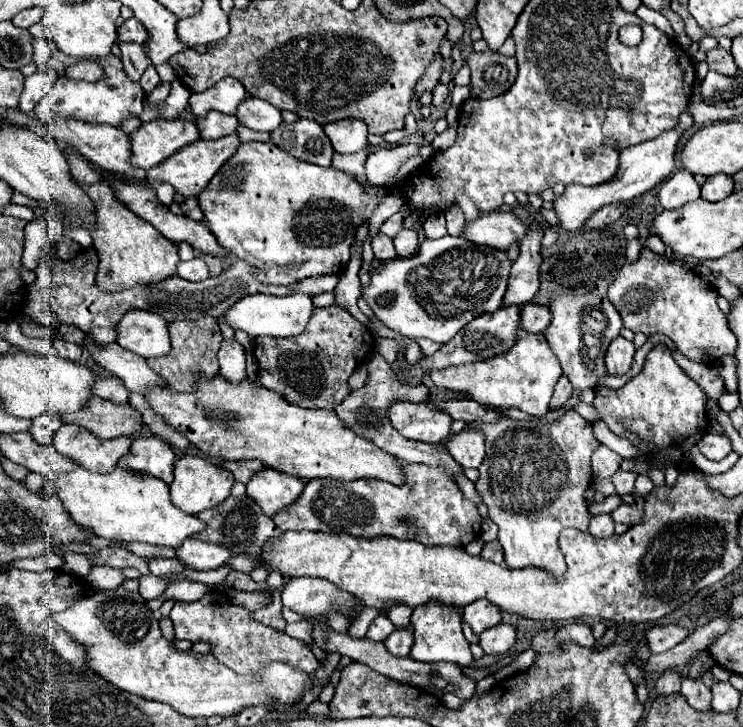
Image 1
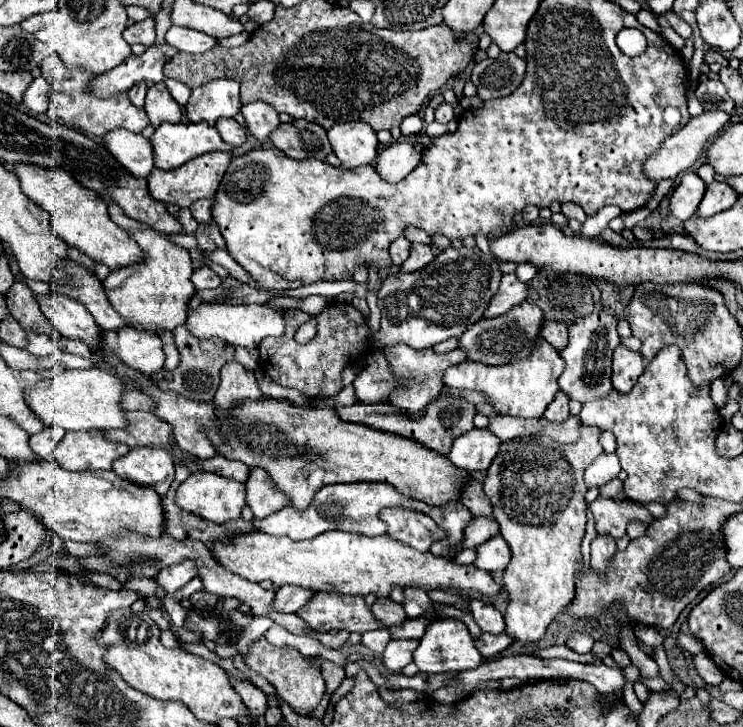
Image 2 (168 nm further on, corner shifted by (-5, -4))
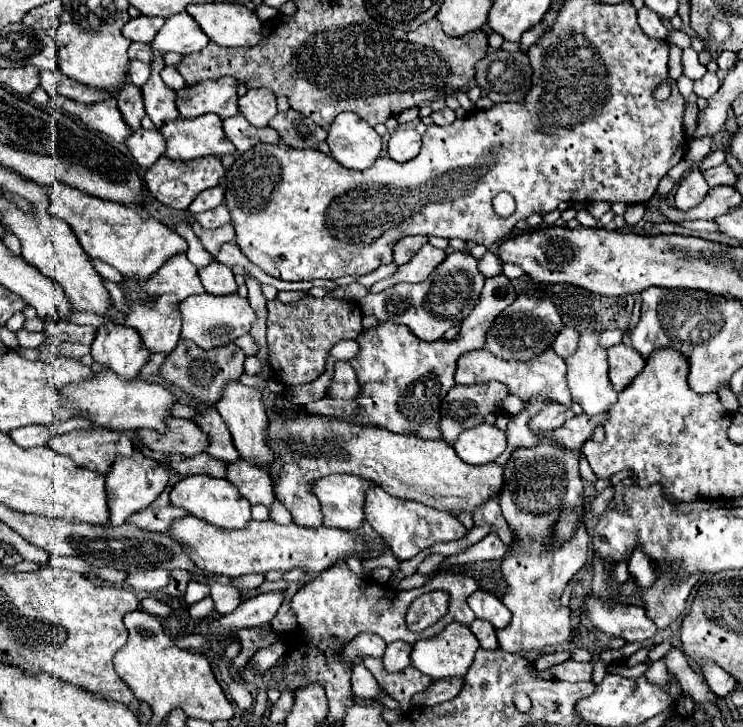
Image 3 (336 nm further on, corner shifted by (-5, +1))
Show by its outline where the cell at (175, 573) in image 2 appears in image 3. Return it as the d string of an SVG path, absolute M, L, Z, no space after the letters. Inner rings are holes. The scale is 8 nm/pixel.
M153 568L153 570L141 570L141 572L129 572L127 574L127 586L133 590L143 590L143 592L151 592L151 590L161 590L165 588L169 582L169 572L161 570L161 568Z

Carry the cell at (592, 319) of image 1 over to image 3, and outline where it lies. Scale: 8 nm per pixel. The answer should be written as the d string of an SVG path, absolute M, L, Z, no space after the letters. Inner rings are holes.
M597 332L581 334L577 352L565 360L567 362L567 380L569 380L569 388L571 388L571 398L589 416L609 412L609 408L617 402L617 392L613 390L611 380L607 376L607 350L599 346L597 338L599 338Z

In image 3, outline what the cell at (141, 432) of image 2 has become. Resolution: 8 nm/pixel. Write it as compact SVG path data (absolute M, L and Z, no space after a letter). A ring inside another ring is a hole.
M169 418L167 432L163 434L153 430L137 430L137 434L149 450L161 452L165 456L173 452L179 452L183 456L195 456L205 452L209 444L209 436L193 420L185 418Z

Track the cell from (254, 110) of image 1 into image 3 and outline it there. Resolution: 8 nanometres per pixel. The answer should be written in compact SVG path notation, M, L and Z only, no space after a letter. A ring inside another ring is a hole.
M251 88L245 96L239 98L239 112L257 128L267 126L269 120L277 114L275 94L267 88Z

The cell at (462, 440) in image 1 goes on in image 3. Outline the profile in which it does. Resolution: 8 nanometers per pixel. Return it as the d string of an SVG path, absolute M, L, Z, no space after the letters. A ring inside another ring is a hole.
M483 422L477 428L461 432L453 448L463 462L479 466L495 462L507 448L507 440L497 426L489 426Z

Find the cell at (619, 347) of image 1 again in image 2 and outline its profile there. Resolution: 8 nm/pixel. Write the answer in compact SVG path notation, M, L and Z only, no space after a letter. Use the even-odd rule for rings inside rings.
M619 345L613 353L613 387L619 393L631 391L631 387L637 383L639 375L643 373L643 357L635 351L631 351L625 345Z

